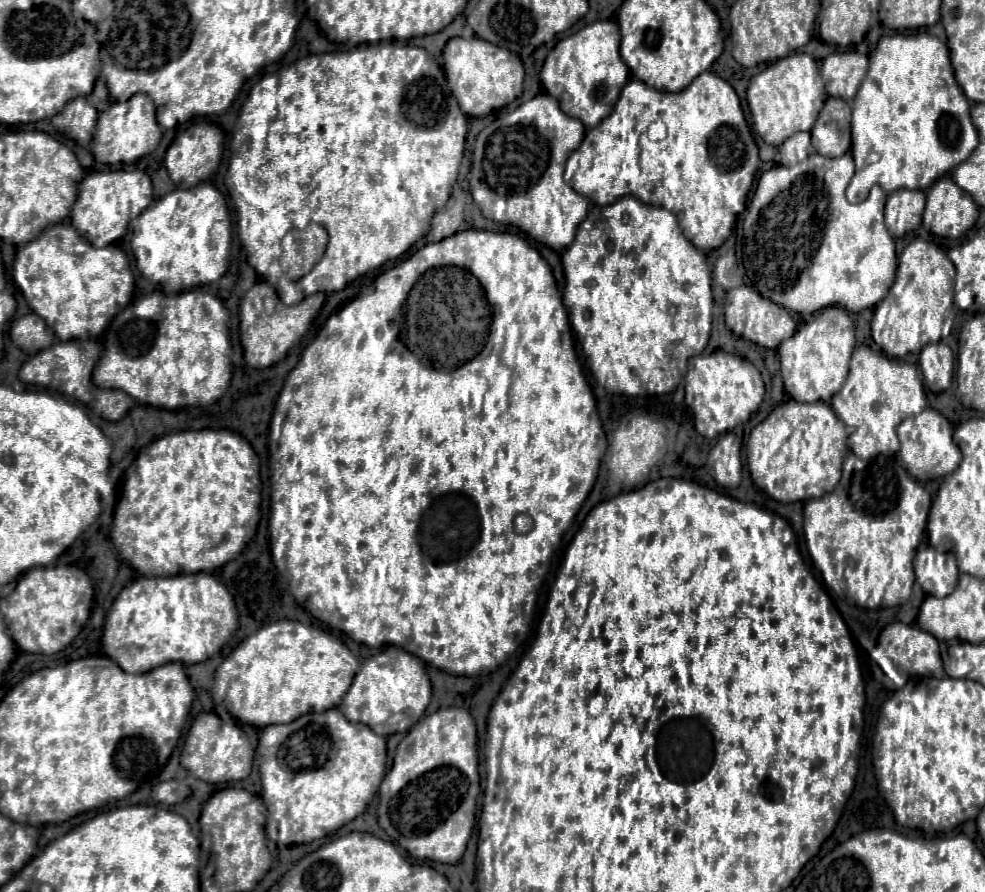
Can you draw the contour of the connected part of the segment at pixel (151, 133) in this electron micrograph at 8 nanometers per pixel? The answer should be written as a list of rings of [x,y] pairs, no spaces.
[[[136,93],[124,103],[112,103],[104,113],[100,113],[96,135],[92,139],[94,159],[100,163],[132,163],[140,157],[152,153],[162,137],[162,129],[156,123],[156,107],[152,99],[144,93]]]

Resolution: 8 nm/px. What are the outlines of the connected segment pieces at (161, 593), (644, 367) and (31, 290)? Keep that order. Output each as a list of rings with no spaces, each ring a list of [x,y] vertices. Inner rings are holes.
[[[210,573],[176,577],[140,577],[128,583],[104,623],[102,649],[126,673],[146,673],[170,661],[184,665],[210,659],[222,649],[238,627],[232,595]]]
[[[630,195],[612,205],[594,205],[580,223],[574,243],[562,253],[562,265],[566,277],[562,299],[598,383],[620,395],[672,393],[686,373],[688,359],[702,353],[708,343],[714,303],[706,255],[682,235],[676,217]]]
[[[58,223],[16,253],[12,277],[24,299],[60,341],[102,339],[108,321],[135,296],[134,275],[120,247],[94,247],[74,227]]]

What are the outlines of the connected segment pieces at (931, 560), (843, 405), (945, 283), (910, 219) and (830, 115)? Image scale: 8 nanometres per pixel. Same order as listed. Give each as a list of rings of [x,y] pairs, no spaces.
[[[926,547],[916,553],[914,571],[920,587],[934,597],[950,595],[956,589],[960,575],[954,553],[940,553],[934,547]]]
[[[866,345],[854,349],[850,359],[850,373],[842,389],[832,397],[834,413],[852,427],[848,447],[856,457],[872,461],[878,455],[894,455],[898,451],[898,425],[912,415],[926,409],[928,401],[918,369],[910,363],[898,363]]]
[[[916,237],[902,249],[894,285],[876,305],[872,319],[872,339],[888,357],[920,353],[928,343],[950,335],[955,317],[954,275],[952,261],[936,243]]]
[[[898,189],[886,199],[886,227],[892,237],[904,237],[908,231],[914,231],[922,223],[924,213],[924,191]]]
[[[828,97],[812,129],[812,147],[824,157],[840,157],[850,149],[850,105]]]

